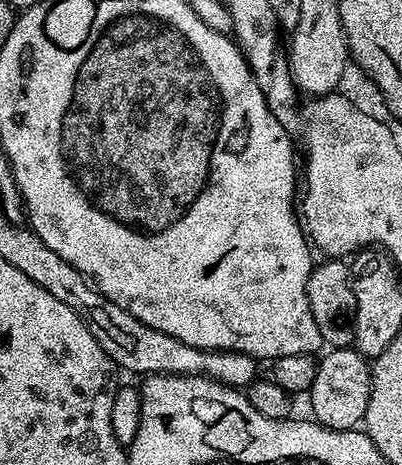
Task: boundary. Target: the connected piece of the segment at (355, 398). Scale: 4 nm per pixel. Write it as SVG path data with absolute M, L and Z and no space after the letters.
M356 347L330 348L328 352L317 361L314 383L307 392L309 405L313 408L312 420L318 425L324 425L327 429L357 429L365 420L367 399L371 399L371 375L373 371L370 362Z

